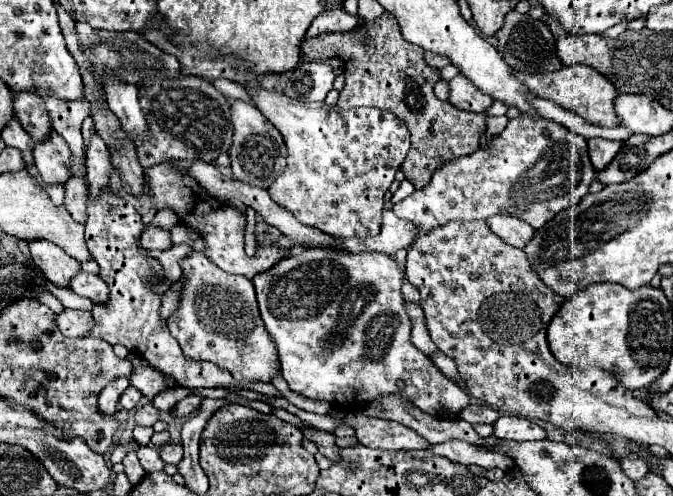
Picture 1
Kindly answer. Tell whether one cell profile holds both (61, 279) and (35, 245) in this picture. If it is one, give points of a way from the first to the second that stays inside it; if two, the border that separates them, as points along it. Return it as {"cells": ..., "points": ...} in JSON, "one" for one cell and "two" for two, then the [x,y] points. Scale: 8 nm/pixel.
{"cells":"one","points":[[51,260]]}

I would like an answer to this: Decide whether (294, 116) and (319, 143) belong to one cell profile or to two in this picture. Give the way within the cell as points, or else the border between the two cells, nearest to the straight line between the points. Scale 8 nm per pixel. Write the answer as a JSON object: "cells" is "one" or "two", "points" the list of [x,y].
{"cells":"one","points":[[307,126]]}

